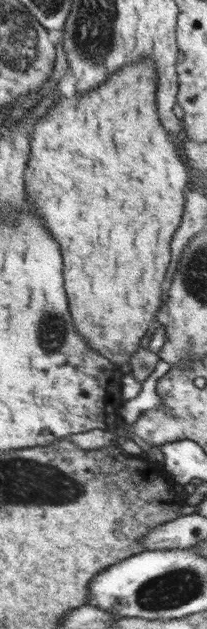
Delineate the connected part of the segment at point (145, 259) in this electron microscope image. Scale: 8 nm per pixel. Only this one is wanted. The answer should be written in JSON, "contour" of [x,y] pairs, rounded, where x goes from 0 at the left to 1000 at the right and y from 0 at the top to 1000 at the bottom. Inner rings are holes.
{"contour":[[[681,92],[662,100],[623,100],[585,113],[546,116],[488,138],[459,138],[449,145],[411,151],[353,151],[324,157],[285,157],[217,186],[179,189],[164,199],[159,213],[145,219],[145,251],[130,258],[116,283],[121,304],[130,307],[130,321],[155,329],[150,334],[179,337],[217,348],[217,361],[246,367],[246,374],[285,383],[295,390],[295,405],[314,415],[314,437],[353,434],[372,444],[343,453],[314,453],[333,482],[343,482],[343,501],[362,507],[372,526],[401,533],[401,539],[430,545],[440,555],[488,558],[488,564],[527,571],[536,577],[575,583],[618,579],[643,561],[671,555],[681,539],[700,536],[720,514],[749,507],[758,491],[778,485],[778,453],[797,447],[807,421],[826,415],[826,399],[816,386],[836,370],[855,367],[894,329],[894,297],[913,294],[913,275],[894,269],[894,259],[855,246],[845,227],[816,218],[816,211],[787,205],[768,183],[758,183],[758,164],[749,164],[758,134],[763,134],[763,103],[729,92]]]}

